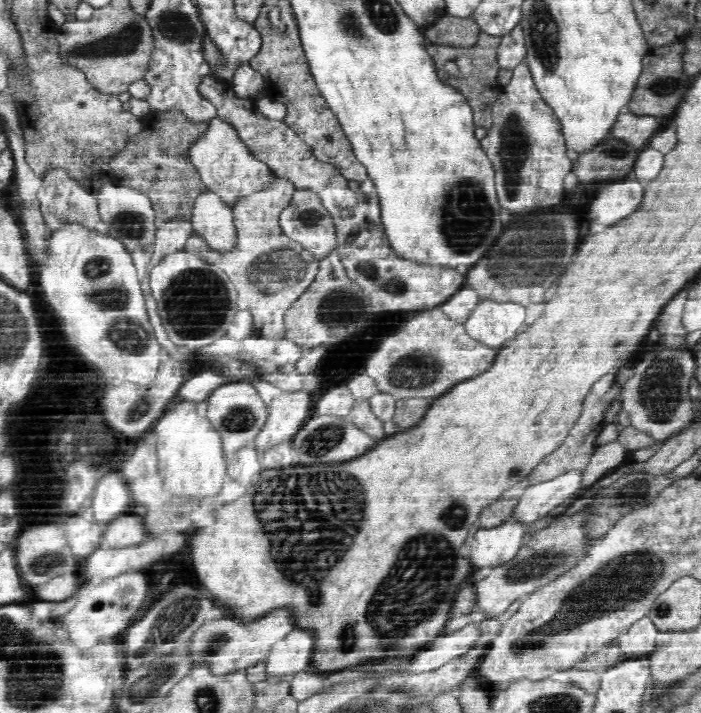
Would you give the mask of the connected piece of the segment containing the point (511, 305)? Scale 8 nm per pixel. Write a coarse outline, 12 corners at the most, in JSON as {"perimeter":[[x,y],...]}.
{"perimeter":[[480,298],[466,330],[490,346],[526,324],[513,300]]}

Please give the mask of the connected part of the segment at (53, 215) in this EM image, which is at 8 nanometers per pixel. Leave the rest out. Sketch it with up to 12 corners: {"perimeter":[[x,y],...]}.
{"perimeter":[[50,166],[37,191],[46,225],[78,218],[100,228],[94,191]]}

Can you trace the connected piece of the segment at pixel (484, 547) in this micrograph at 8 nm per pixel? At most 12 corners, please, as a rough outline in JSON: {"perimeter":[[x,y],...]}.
{"perimeter":[[514,520],[474,530],[473,568],[516,556],[526,525]]}

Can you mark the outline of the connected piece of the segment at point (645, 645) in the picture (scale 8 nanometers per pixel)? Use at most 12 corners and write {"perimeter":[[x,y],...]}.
{"perimeter":[[646,615],[620,638],[627,658],[655,651],[659,628]]}

